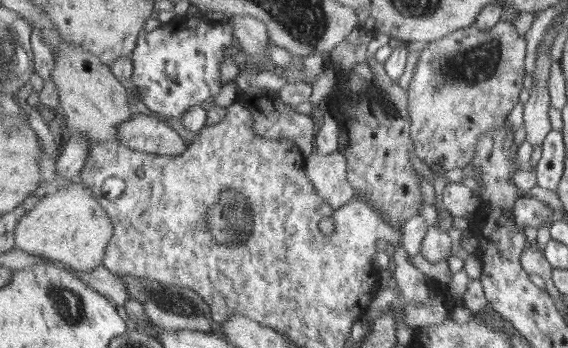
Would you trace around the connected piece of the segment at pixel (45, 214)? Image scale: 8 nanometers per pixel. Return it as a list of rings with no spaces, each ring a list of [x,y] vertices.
[[[69,182],[63,190],[46,195],[41,203],[17,222],[16,248],[24,255],[41,255],[69,266],[76,272],[91,272],[102,266],[105,248],[115,234],[115,223],[93,190],[84,182]]]

